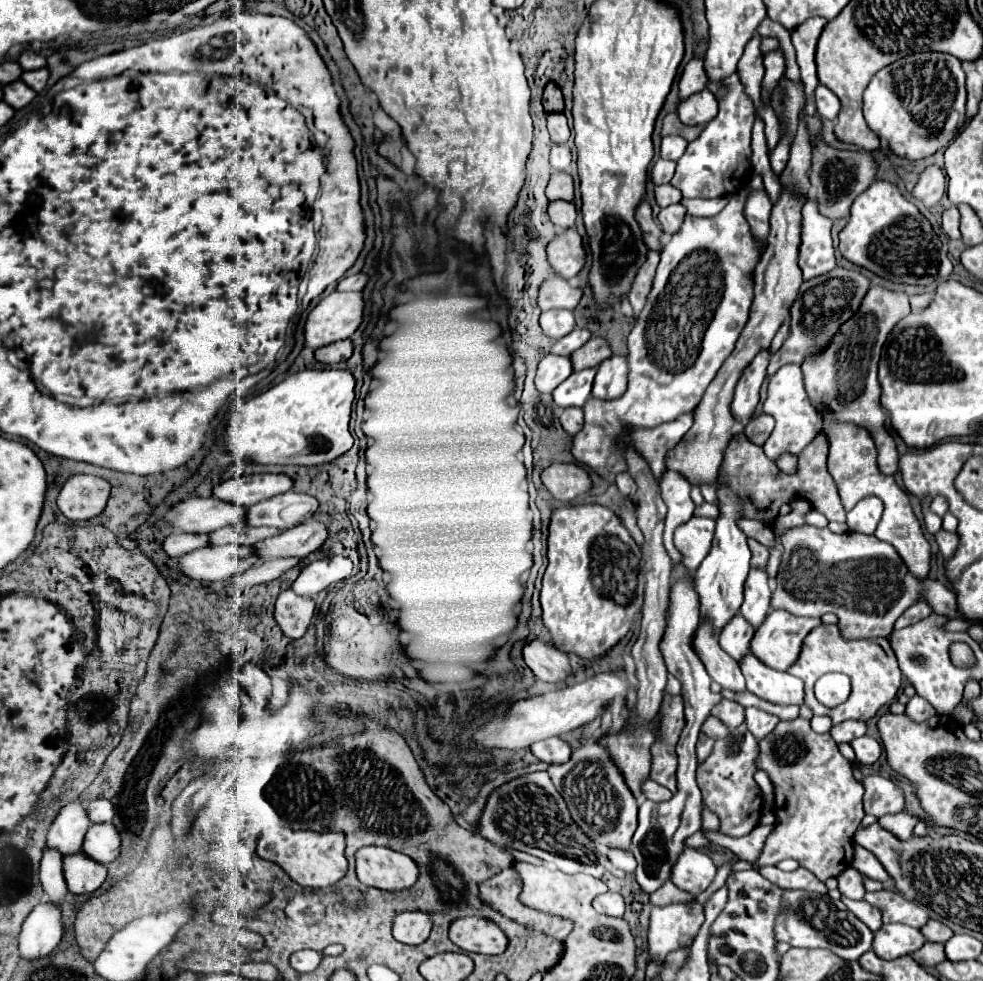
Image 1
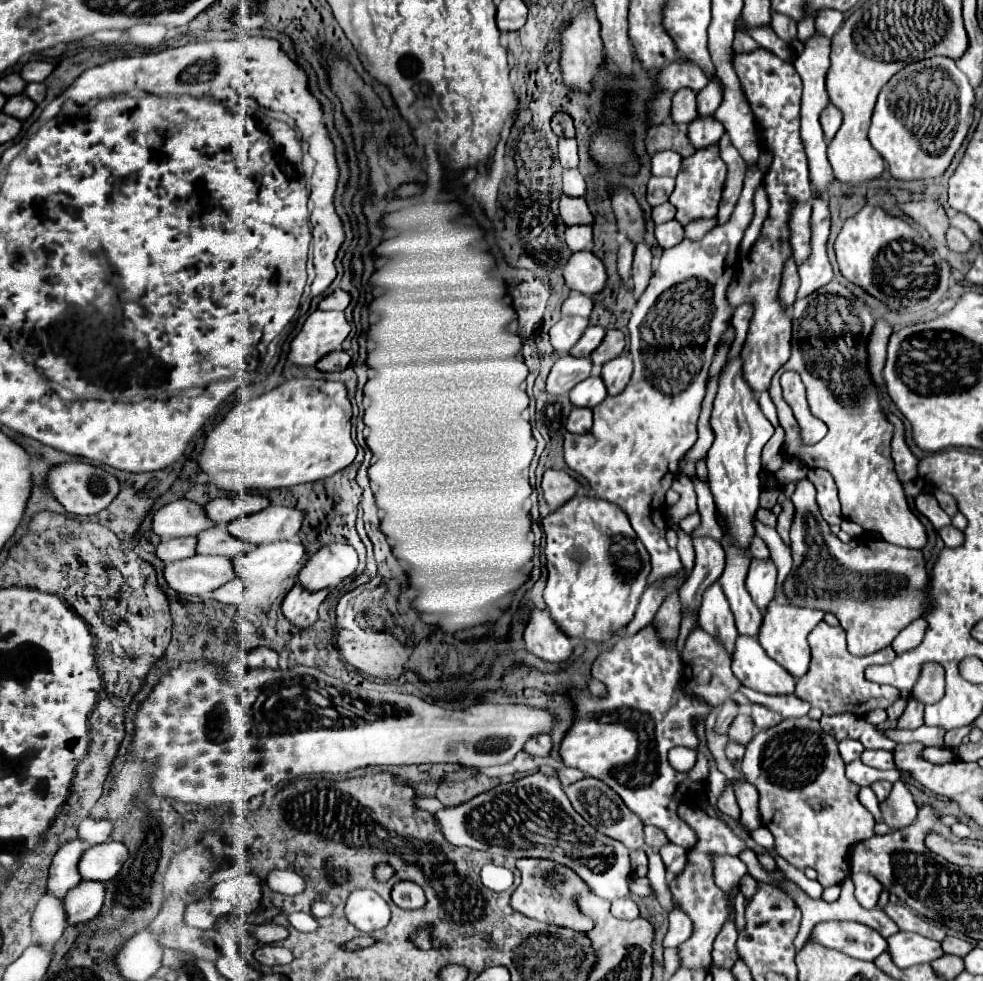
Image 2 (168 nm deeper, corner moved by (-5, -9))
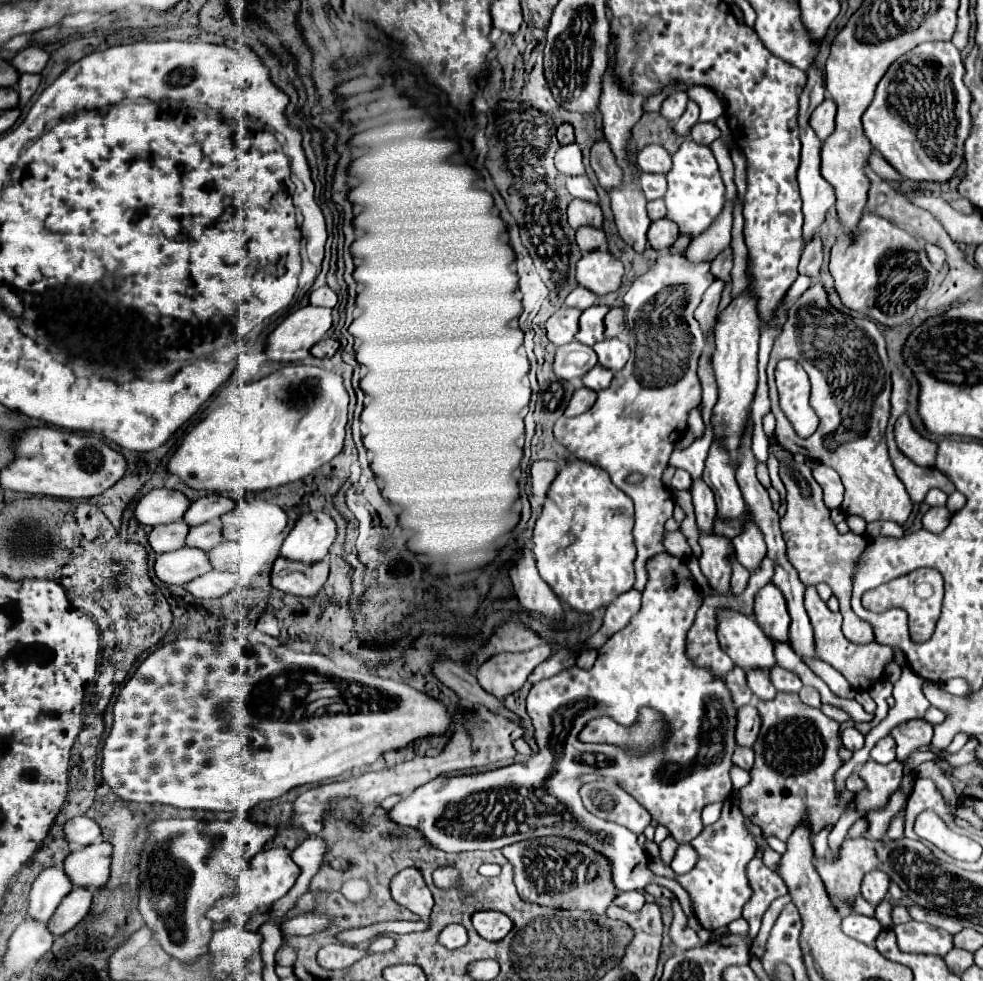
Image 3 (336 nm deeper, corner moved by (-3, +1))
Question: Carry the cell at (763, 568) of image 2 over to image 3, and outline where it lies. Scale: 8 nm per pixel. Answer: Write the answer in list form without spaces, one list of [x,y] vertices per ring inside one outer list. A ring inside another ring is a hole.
[[[746,513],[744,517],[744,531],[740,537],[734,537],[734,547],[736,547],[736,553],[738,553],[738,561],[742,561],[742,565],[754,573],[762,559],[766,557],[768,549],[766,549],[766,543],[762,539],[762,533],[758,533],[758,527],[750,521],[750,513]]]

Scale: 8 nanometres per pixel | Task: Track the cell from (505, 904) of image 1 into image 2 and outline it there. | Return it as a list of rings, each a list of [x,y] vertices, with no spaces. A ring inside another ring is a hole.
[[[516,859],[516,867],[522,871],[522,883],[510,899],[510,905],[516,911],[542,923],[570,927],[574,931],[592,931],[592,919],[588,919],[588,915],[584,915],[580,907],[576,907],[576,899],[590,891],[588,885],[572,869],[560,863],[552,863],[548,859]]]

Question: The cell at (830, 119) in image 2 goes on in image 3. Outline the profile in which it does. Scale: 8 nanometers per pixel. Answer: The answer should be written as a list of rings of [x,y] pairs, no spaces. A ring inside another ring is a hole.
[[[828,97],[818,105],[810,117],[810,125],[814,131],[818,131],[818,137],[824,141],[834,131],[834,117],[836,117],[836,103]]]

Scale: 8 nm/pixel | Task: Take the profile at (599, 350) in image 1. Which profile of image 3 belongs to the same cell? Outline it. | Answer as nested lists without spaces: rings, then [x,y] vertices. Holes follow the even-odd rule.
[[[618,307],[610,309],[604,319],[604,327],[606,327],[604,329],[606,337],[616,337],[624,329],[624,309],[618,309]]]

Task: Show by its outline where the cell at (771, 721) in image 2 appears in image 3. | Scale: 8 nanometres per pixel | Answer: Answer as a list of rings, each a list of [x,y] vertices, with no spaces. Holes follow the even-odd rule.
[[[752,669],[750,673],[746,673],[746,677],[748,677],[748,687],[758,701],[772,701],[776,697],[776,689],[770,685],[768,673]]]

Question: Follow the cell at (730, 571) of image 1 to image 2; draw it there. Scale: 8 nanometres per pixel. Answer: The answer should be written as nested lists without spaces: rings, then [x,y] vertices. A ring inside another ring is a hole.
[[[740,355],[730,359],[720,377],[718,377],[718,393],[714,399],[714,409],[710,417],[710,427],[714,431],[714,443],[708,451],[708,481],[710,489],[714,493],[716,507],[728,519],[730,533],[734,535],[736,543],[748,551],[748,543],[754,535],[752,519],[758,509],[758,497],[760,497],[760,479],[758,473],[762,471],[760,465],[760,451],[764,443],[772,437],[772,423],[762,415],[758,407],[756,393],[750,389],[750,385],[742,377],[742,359]]]

